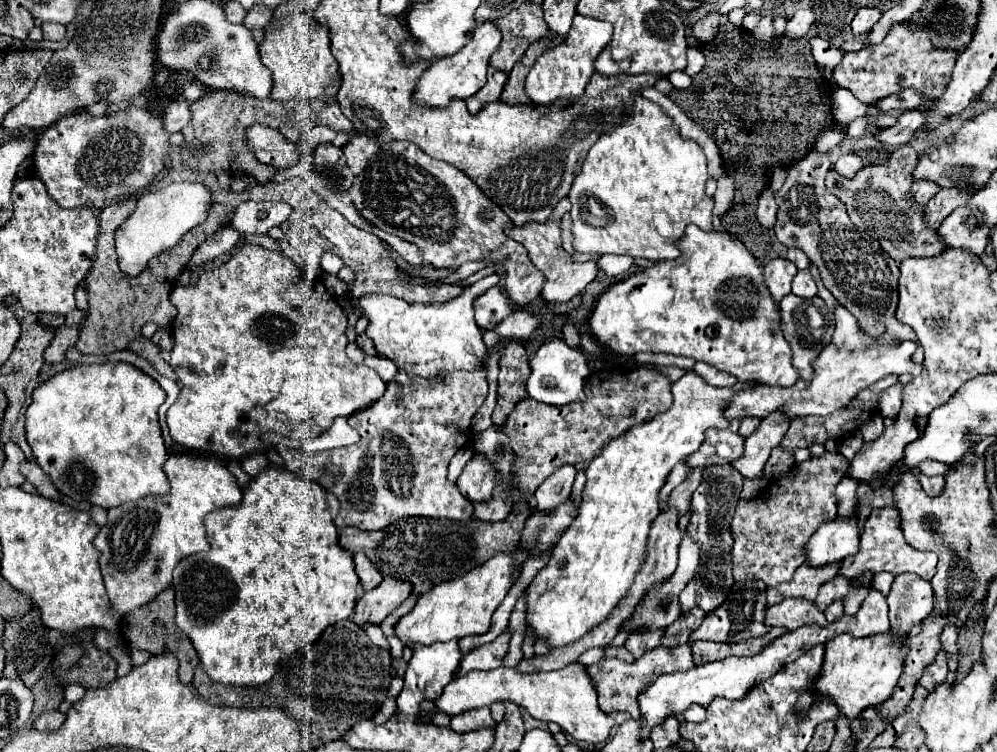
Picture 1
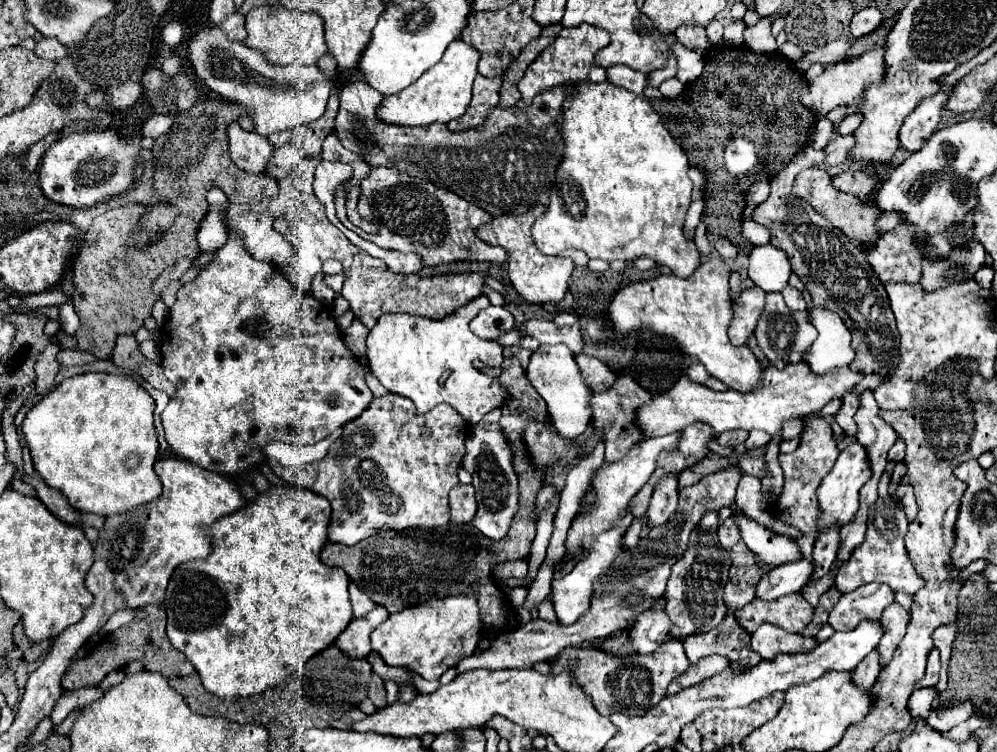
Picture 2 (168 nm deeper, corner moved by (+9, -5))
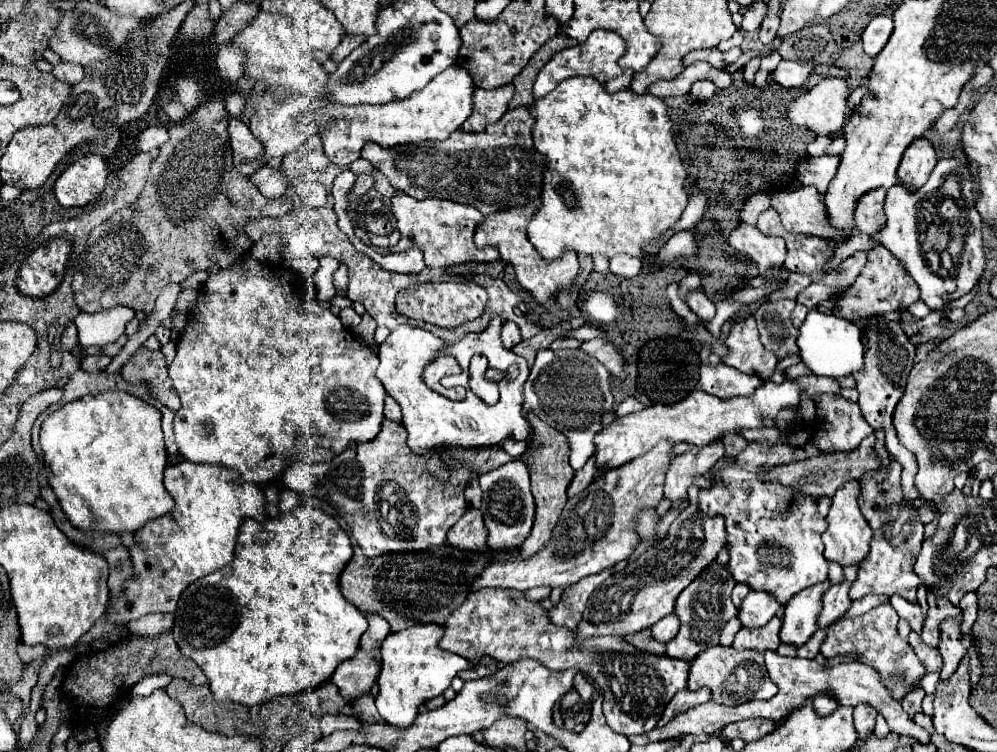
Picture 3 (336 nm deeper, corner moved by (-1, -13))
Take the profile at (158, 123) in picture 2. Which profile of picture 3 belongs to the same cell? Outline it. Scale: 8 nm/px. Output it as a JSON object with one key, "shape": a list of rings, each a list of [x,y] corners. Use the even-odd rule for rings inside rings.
{"shape":[[[148,127],[142,131],[138,139],[138,149],[140,151],[150,151],[154,147],[162,147],[168,141],[168,129],[166,127]]]}

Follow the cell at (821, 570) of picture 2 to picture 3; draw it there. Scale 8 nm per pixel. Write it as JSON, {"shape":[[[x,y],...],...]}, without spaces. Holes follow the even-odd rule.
{"shape":[[[826,579],[816,587],[806,587],[786,603],[782,625],[784,643],[794,643],[800,647],[810,639],[810,635],[816,631],[816,619],[822,611],[822,595],[826,589],[830,589],[830,585],[830,579]]]}

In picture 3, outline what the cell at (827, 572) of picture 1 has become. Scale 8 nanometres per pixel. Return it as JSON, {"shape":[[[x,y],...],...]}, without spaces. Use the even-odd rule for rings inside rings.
{"shape":[[[774,617],[770,623],[762,627],[742,627],[736,633],[734,649],[756,649],[764,653],[766,649],[778,649],[780,645],[780,629],[782,629],[782,617]]]}

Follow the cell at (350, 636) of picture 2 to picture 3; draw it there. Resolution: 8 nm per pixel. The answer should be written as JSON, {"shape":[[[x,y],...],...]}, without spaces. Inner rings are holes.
{"shape":[[[358,649],[352,659],[346,659],[336,667],[332,675],[332,683],[340,689],[344,697],[360,697],[364,695],[380,675],[378,659],[372,653]]]}

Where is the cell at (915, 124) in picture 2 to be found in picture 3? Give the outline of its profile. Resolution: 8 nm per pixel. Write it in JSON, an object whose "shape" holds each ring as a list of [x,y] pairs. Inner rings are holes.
{"shape":[[[926,137],[912,141],[898,167],[898,179],[912,187],[922,187],[936,165],[936,151]]]}

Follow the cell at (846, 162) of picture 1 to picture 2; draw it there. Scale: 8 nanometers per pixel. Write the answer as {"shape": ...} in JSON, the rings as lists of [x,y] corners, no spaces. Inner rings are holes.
{"shape":[[[846,169],[840,175],[832,177],[832,185],[842,193],[854,195],[860,203],[870,203],[872,201],[872,193],[876,191],[876,185],[878,185],[878,177],[876,175],[868,175],[864,171]]]}

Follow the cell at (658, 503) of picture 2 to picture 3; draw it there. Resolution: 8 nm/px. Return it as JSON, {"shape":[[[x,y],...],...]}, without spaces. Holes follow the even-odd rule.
{"shape":[[[714,443],[710,447],[694,447],[692,451],[686,451],[684,455],[678,455],[678,459],[674,459],[674,463],[670,465],[668,473],[666,473],[666,483],[664,483],[664,499],[670,501],[670,505],[678,505],[682,501],[688,499],[688,487],[694,485],[694,479],[704,475],[706,471],[710,471],[714,467],[714,463],[724,455],[724,447],[722,443]]]}

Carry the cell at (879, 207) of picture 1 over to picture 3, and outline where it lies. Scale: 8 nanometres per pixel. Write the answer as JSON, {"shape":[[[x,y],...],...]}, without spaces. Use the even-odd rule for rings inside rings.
{"shape":[[[800,187],[772,195],[772,207],[780,213],[782,223],[792,233],[806,233],[824,239],[842,239],[844,233],[834,227],[826,215],[824,195],[816,187]]]}

